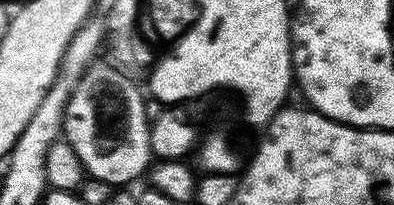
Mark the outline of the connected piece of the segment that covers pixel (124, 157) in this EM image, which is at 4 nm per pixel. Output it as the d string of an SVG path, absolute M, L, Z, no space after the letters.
M97 61L88 67L88 71L80 77L80 83L74 88L69 102L65 106L63 141L78 152L78 160L82 160L85 171L92 174L100 182L109 182L112 188L127 187L140 173L149 169L153 161L150 148L150 114L144 111L144 94L123 74L123 69L109 64L107 61Z

